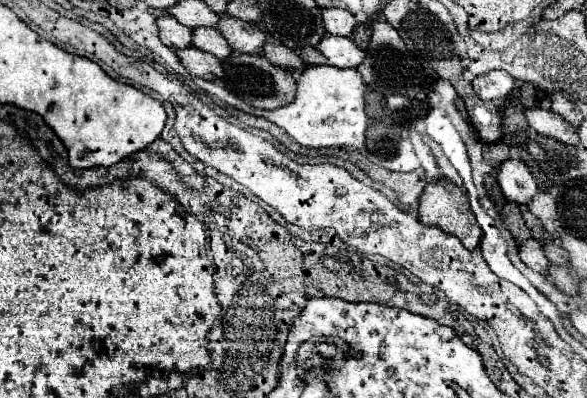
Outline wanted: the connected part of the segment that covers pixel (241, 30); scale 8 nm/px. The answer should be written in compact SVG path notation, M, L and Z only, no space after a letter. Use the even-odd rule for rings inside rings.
M222 16L216 24L218 32L228 40L234 52L248 52L248 54L262 54L262 42L266 36L250 22L242 22L232 16Z

